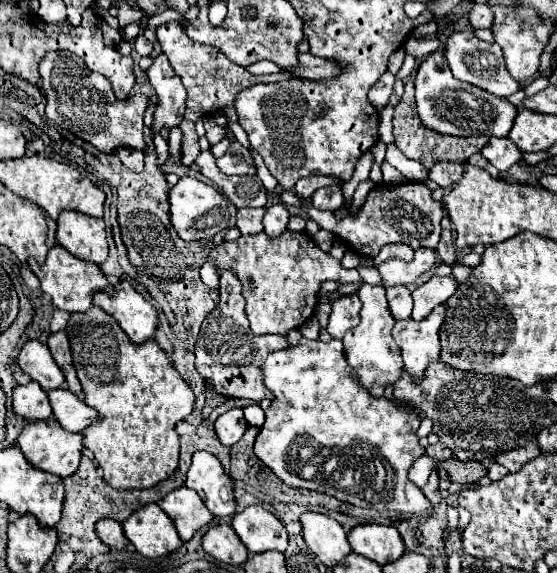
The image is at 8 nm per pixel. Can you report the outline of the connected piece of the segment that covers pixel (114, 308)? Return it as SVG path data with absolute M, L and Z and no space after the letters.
M122 279L112 295L108 295L108 291L96 293L94 305L110 313L134 343L144 343L154 337L158 319L156 309L130 285L130 281Z

